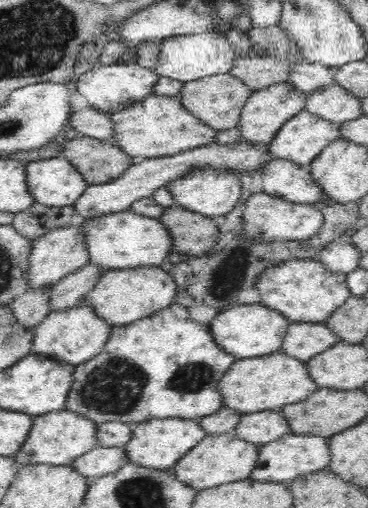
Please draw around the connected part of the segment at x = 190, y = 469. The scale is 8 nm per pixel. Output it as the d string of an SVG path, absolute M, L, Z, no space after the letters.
M234 432L208 433L204 440L192 448L192 451L188 452L188 455L184 456L174 468L180 481L186 485L200 489L214 488L251 478L259 466L260 452L262 452L262 444L246 441Z

